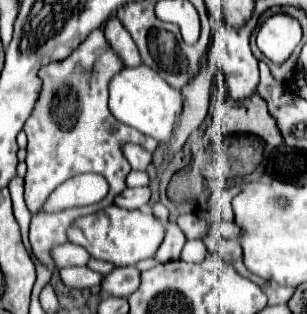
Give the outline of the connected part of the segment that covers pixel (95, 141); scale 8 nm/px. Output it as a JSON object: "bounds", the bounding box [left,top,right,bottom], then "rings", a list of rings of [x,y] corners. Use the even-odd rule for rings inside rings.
{"bounds":[25,30,157,266],"rings":[[[93,30],[85,42],[81,42],[65,60],[47,64],[41,68],[41,94],[35,102],[35,108],[31,116],[25,120],[25,134],[29,138],[27,144],[27,176],[25,176],[25,202],[31,212],[31,228],[29,228],[29,242],[39,260],[43,260],[47,266],[53,266],[53,260],[49,256],[49,250],[53,246],[65,244],[65,228],[77,218],[85,214],[93,214],[101,208],[107,208],[113,204],[113,196],[117,192],[125,190],[125,176],[131,172],[129,162],[125,160],[121,146],[131,142],[139,144],[145,150],[155,150],[157,140],[151,136],[145,136],[131,126],[125,126],[113,118],[113,114],[107,108],[107,86],[109,80],[117,74],[117,70],[123,70],[121,60],[117,60],[115,52],[107,46],[107,40],[101,30]],[[95,172],[107,178],[109,182],[109,194],[99,202],[91,206],[81,208],[67,208],[59,212],[43,212],[43,204],[47,202],[49,194],[63,184],[65,180]]]}

